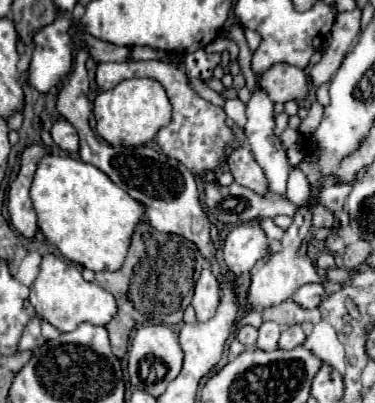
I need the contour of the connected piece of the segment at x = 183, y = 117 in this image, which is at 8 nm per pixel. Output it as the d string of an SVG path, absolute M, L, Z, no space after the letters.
M124 61L124 63L100 63L96 69L96 83L102 89L112 89L124 79L132 77L148 77L156 79L168 93L172 103L172 119L166 127L156 133L156 143L160 151L172 159L184 163L194 175L202 175L208 171L216 171L226 155L226 147L234 141L232 131L226 127L224 109L212 105L210 101L202 99L192 87L188 75L166 61Z

